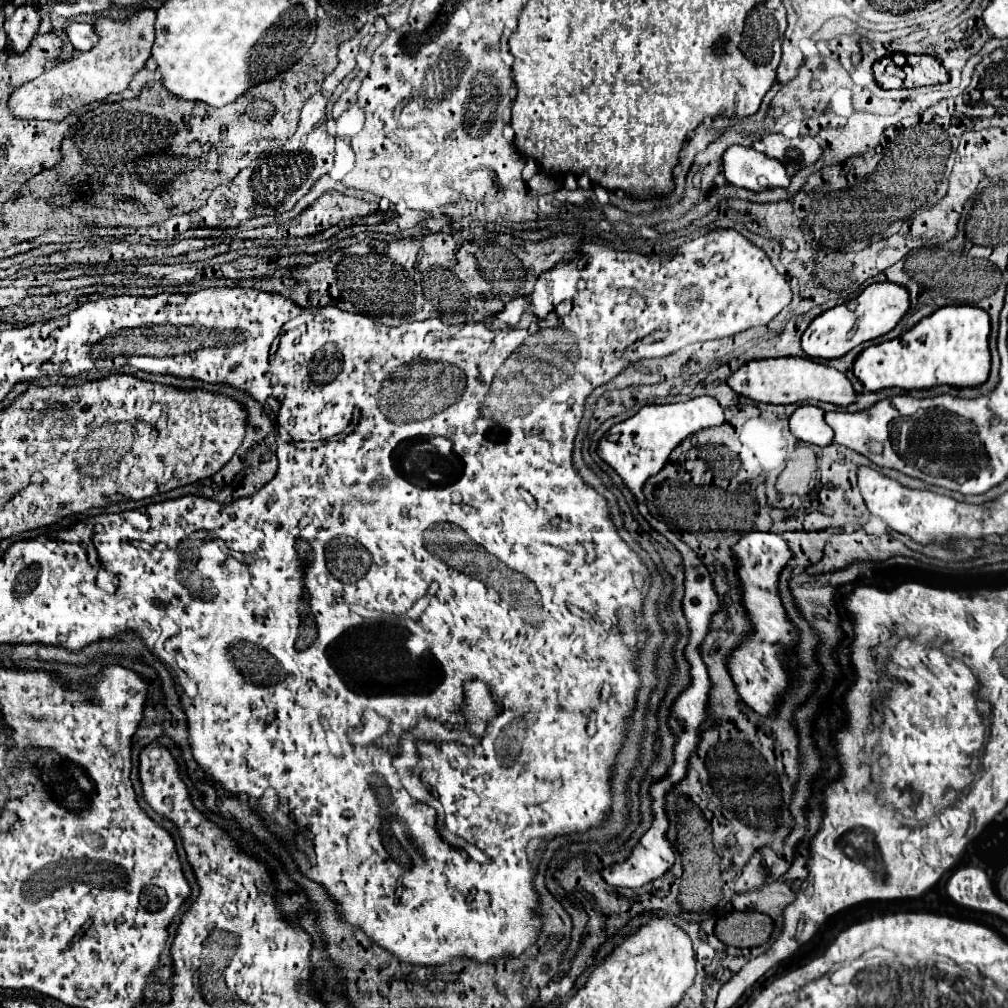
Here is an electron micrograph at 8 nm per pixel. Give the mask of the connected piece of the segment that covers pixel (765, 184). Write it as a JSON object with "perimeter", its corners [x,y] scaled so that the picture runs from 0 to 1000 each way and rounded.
{"perimeter":[[[725,144],[717,152],[717,166],[719,178],[731,186],[757,189],[783,184],[783,174],[779,166],[747,146]]]}

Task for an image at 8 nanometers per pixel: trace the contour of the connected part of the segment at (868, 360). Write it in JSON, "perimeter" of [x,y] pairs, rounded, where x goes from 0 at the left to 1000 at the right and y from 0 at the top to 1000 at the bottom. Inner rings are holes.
{"perimeter":[[[939,303],[922,314],[916,314],[892,334],[856,346],[846,360],[846,370],[860,388],[878,384],[922,386],[928,382],[973,382],[981,374],[983,364],[981,326],[981,313],[975,307],[963,303]]]}

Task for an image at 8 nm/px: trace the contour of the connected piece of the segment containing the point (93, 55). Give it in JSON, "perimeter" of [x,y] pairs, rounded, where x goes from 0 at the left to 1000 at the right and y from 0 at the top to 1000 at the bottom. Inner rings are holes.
{"perimeter":[[[140,9],[138,15],[130,17],[126,23],[112,21],[112,19],[96,19],[96,35],[98,43],[86,51],[61,61],[57,68],[45,70],[37,78],[25,82],[23,86],[15,88],[9,98],[9,108],[19,118],[51,118],[61,120],[68,112],[86,104],[86,100],[98,100],[112,92],[120,92],[126,88],[130,76],[144,66],[146,59],[150,57],[150,47],[154,41],[152,33],[154,13],[150,9]]]}

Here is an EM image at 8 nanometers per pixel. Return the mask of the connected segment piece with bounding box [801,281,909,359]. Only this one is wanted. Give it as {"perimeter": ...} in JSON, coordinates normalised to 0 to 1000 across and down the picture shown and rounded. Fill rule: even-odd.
{"perimeter":[[[882,279],[880,281],[864,281],[846,299],[830,303],[826,307],[820,307],[813,314],[809,314],[795,334],[795,346],[799,348],[799,352],[803,352],[807,356],[809,354],[811,356],[834,354],[840,348],[844,348],[846,344],[862,338],[862,336],[868,336],[872,332],[882,330],[892,320],[892,316],[898,313],[900,307],[902,307],[902,293],[900,293],[898,285],[882,281]]]}

